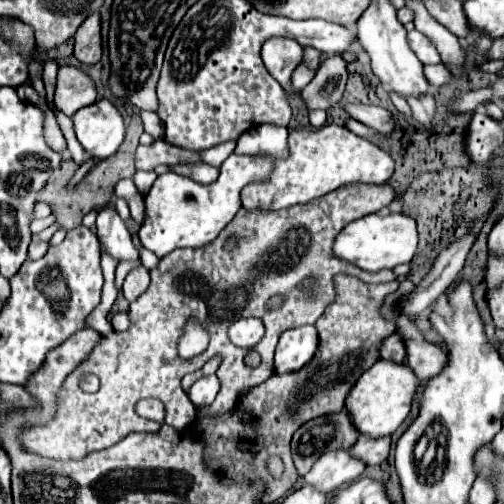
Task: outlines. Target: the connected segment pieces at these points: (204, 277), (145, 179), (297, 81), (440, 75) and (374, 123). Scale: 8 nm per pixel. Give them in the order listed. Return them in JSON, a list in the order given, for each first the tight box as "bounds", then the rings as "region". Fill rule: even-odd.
[{"bounds":[22,182,398,460],"region":[[[354,182],[304,206],[252,212],[240,208],[234,220],[218,234],[212,244],[200,250],[174,250],[168,256],[160,258],[160,262],[150,270],[152,282],[148,290],[130,304],[130,330],[126,330],[118,338],[112,338],[112,332],[102,336],[102,342],[92,350],[90,358],[66,378],[60,392],[62,404],[56,418],[44,428],[34,428],[22,434],[24,448],[56,460],[80,460],[94,450],[114,446],[130,432],[156,432],[162,424],[140,418],[134,410],[136,402],[142,398],[158,398],[164,404],[164,424],[170,424],[174,428],[184,428],[192,424],[196,418],[194,404],[188,396],[178,396],[182,376],[200,370],[204,362],[208,362],[216,354],[224,354],[224,338],[228,338],[226,330],[234,320],[256,316],[262,318],[266,326],[264,340],[254,348],[262,358],[258,366],[246,366],[244,356],[248,354],[248,350],[236,348],[232,346],[232,342],[228,342],[228,362],[236,362],[236,382],[222,382],[220,394],[212,404],[212,414],[220,416],[230,412],[236,406],[238,394],[244,386],[258,386],[274,374],[272,356],[280,334],[288,328],[314,324],[324,314],[326,306],[336,300],[336,274],[350,274],[368,284],[392,282],[398,278],[394,270],[366,272],[332,254],[334,240],[346,224],[366,214],[378,212],[384,206],[390,206],[394,198],[396,190],[390,184]],[[230,234],[240,234],[242,242],[240,248],[226,252],[222,246]],[[306,276],[316,278],[316,290],[312,298],[306,298],[304,292],[296,290],[296,286]],[[272,296],[282,296],[282,304],[270,308],[268,300]],[[190,316],[200,318],[200,322],[208,326],[210,346],[196,358],[184,360],[176,352],[176,342],[184,322]],[[82,374],[96,374],[100,378],[100,390],[96,394],[82,392]]]},{"bounds":[133,171,158,194],"region":[[[137,171],[133,181],[139,192],[147,194],[158,175],[154,171]]]},{"bounds":[292,64,314,92],"region":[[[300,64],[300,66],[294,70],[294,74],[292,74],[292,86],[300,92],[312,78],[314,78],[314,72],[308,70],[304,64]]]},{"bounds":[424,64,450,88],"region":[[[434,64],[434,66],[426,66],[424,68],[424,74],[426,74],[426,78],[428,78],[428,82],[432,84],[432,86],[436,86],[436,88],[440,88],[440,86],[446,86],[448,82],[450,82],[450,70],[444,66],[444,64]]]},{"bounds":[346,104,394,136],"region":[[[346,104],[346,112],[354,120],[366,124],[368,128],[374,128],[376,132],[384,136],[390,136],[394,132],[394,118],[386,108],[364,106],[364,104]]]}]

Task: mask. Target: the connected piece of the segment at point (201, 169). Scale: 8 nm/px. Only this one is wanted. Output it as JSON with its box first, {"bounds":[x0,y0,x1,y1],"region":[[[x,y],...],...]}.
{"bounds":[170,164,218,184],"region":[[[196,164],[196,166],[184,166],[184,168],[178,168],[178,166],[172,166],[170,168],[172,172],[176,174],[182,174],[182,176],[188,176],[200,184],[210,184],[218,178],[218,168],[214,166],[208,166],[208,164]]]}

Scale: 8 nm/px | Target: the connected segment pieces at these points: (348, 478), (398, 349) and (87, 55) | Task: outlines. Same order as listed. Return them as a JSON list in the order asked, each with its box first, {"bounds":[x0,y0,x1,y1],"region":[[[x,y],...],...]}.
[{"bounds":[304,450,366,494],"region":[[[332,450],[324,452],[316,460],[316,464],[308,472],[308,476],[304,476],[304,480],[326,494],[332,494],[340,486],[360,478],[364,470],[366,464],[360,458],[352,456],[350,450]]]},{"bounds":[382,334,406,362],"region":[[[392,334],[392,336],[388,336],[388,340],[384,340],[382,358],[384,360],[394,360],[394,362],[404,362],[404,358],[406,358],[406,344],[404,344],[400,334]]]},{"bounds":[74,14,102,64],"region":[[[90,14],[74,34],[74,58],[80,64],[96,64],[102,56],[100,14]]]}]

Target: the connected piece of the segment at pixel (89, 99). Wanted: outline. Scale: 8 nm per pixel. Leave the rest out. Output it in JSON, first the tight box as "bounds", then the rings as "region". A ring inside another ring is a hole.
{"bounds":[54,66,96,116],"region":[[[74,66],[58,68],[58,84],[54,104],[66,116],[74,116],[76,110],[96,102],[96,88],[90,76]]]}

